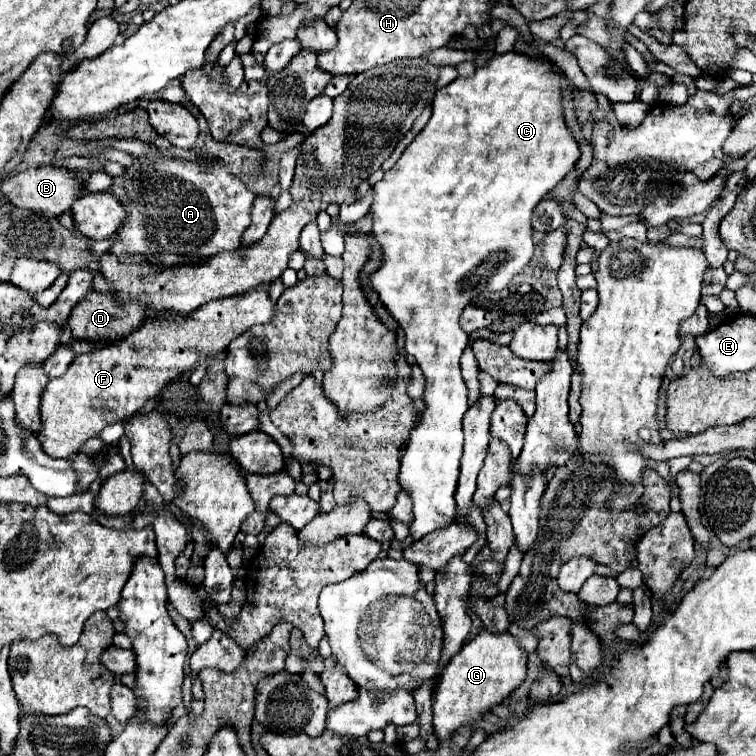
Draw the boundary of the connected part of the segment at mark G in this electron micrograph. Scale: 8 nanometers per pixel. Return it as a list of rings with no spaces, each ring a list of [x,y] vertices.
[[[482,628],[462,650],[448,662],[444,674],[438,676],[434,688],[434,734],[438,740],[446,740],[460,724],[474,724],[482,712],[488,712],[494,704],[518,688],[526,678],[528,652],[518,646],[518,638],[510,632],[494,632]]]

